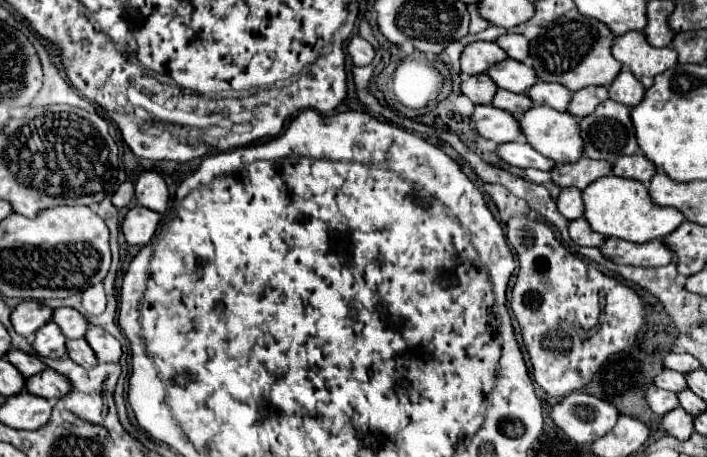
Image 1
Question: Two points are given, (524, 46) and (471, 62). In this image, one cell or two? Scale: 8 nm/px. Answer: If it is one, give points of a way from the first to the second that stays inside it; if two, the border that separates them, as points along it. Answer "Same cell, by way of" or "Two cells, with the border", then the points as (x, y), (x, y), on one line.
Two cells, with the border (495, 41), (496, 43), (498, 43), (500, 47), (502, 47), (504, 51), (506, 51), (509, 58)

